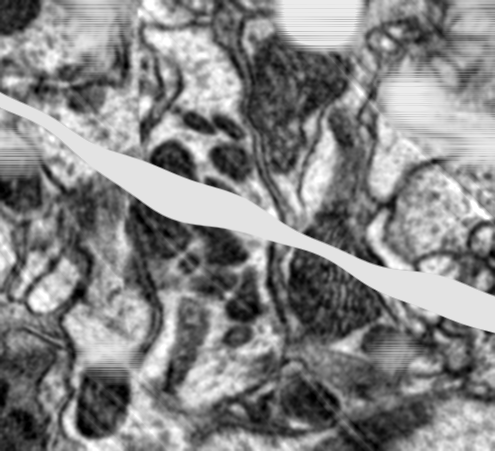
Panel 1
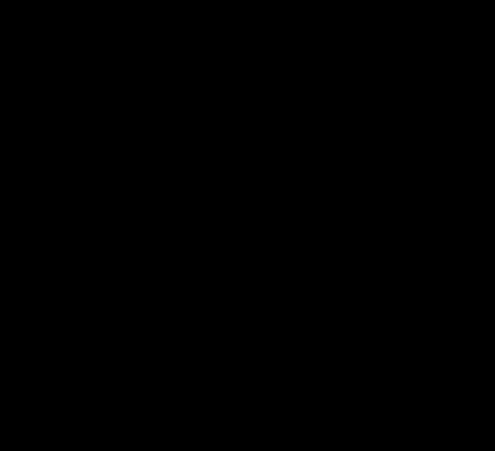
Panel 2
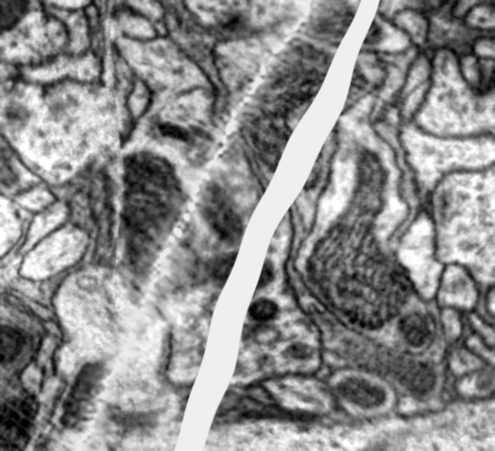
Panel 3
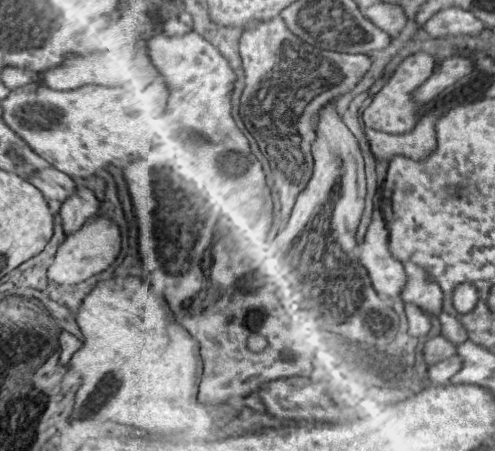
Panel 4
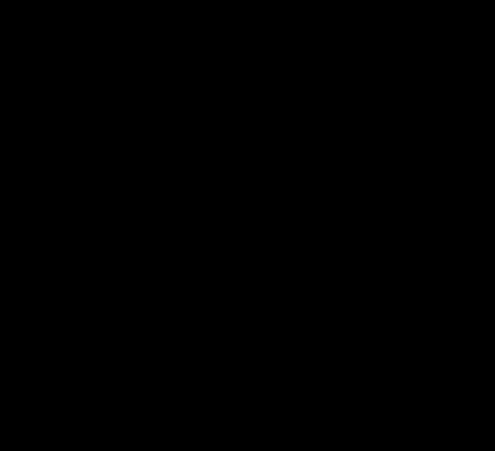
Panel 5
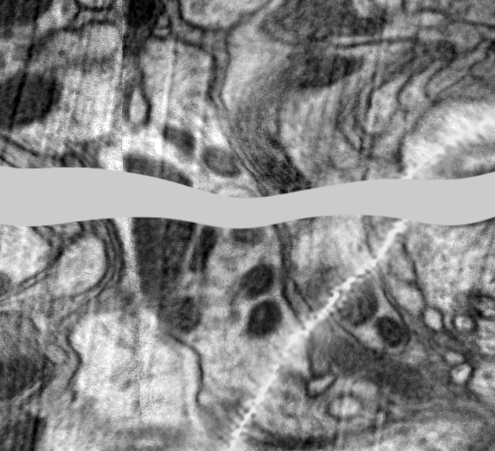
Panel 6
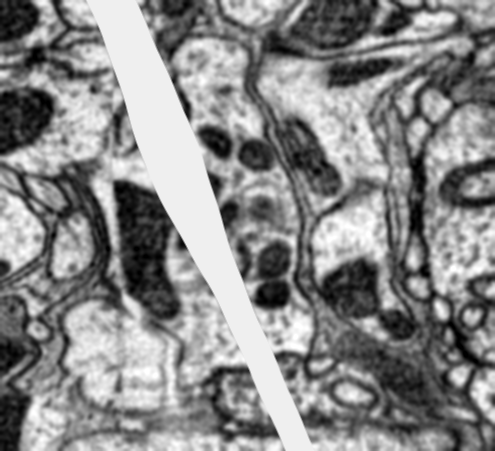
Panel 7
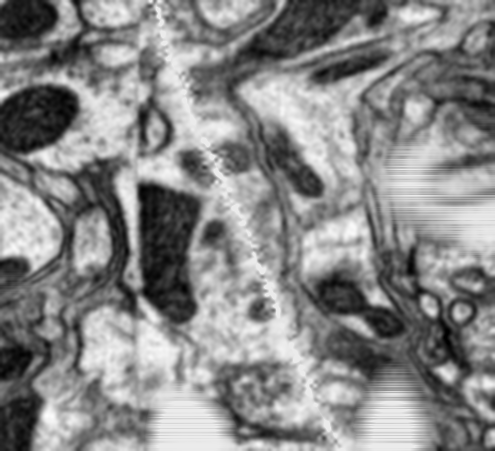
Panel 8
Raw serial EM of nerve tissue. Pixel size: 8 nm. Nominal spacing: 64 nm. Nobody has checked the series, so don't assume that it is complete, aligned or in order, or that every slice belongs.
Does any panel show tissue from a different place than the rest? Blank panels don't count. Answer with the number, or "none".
none

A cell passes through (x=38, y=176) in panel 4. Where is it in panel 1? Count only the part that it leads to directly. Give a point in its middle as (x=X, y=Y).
(x=42, y=230)

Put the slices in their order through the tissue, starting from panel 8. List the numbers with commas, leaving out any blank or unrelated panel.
8, 7, 6, 4, 3, 1

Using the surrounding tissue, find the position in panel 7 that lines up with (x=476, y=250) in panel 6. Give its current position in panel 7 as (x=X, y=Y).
(x=492, y=229)

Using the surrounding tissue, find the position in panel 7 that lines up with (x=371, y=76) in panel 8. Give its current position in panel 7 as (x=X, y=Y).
(x=389, y=76)

